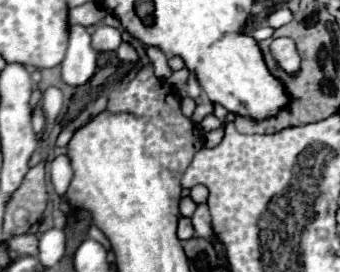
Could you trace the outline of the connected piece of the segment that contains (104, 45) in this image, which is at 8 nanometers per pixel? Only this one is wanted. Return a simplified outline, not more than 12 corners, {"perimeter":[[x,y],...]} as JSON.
{"perimeter":[[97,26],[93,48],[117,50],[121,32],[111,26]]}

